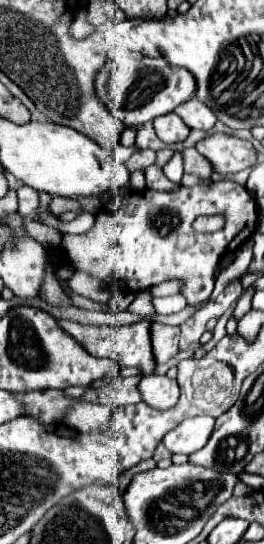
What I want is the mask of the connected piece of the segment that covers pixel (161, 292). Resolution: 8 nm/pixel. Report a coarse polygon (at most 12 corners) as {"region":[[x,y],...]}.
{"region":[[176,280],[150,288],[152,296],[176,294]]}

